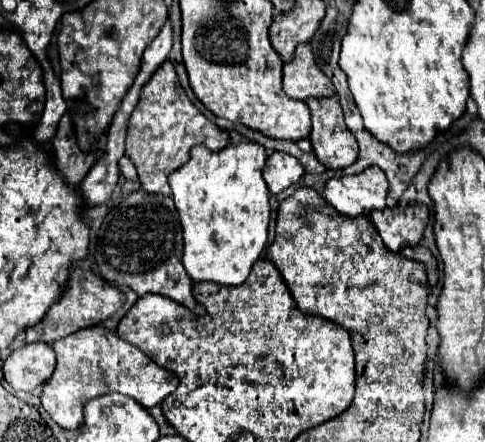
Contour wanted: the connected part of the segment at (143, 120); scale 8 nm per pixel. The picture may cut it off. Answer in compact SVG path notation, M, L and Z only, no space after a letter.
M165 61L143 87L141 99L129 119L125 155L135 163L141 187L151 193L171 195L167 175L189 159L189 149L193 145L205 145L211 151L219 151L229 145L229 133L207 119L183 91L175 67L171 61Z

